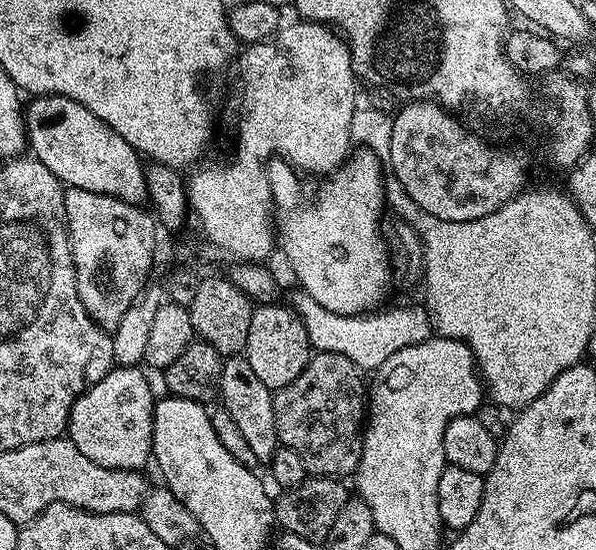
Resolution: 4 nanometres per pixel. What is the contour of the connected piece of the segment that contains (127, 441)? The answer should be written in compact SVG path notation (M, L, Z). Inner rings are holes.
M116 366L106 376L102 376L102 380L91 383L88 389L76 398L76 403L72 406L72 411L68 417L68 428L66 437L72 441L78 448L78 452L82 452L82 456L90 456L90 460L94 460L94 464L102 464L102 468L118 468L119 470L139 470L145 469L144 465L149 465L152 458L152 433L154 432L154 416L152 415L152 407L154 405L154 397L152 398L152 386L148 383L148 378L143 374L140 366Z

